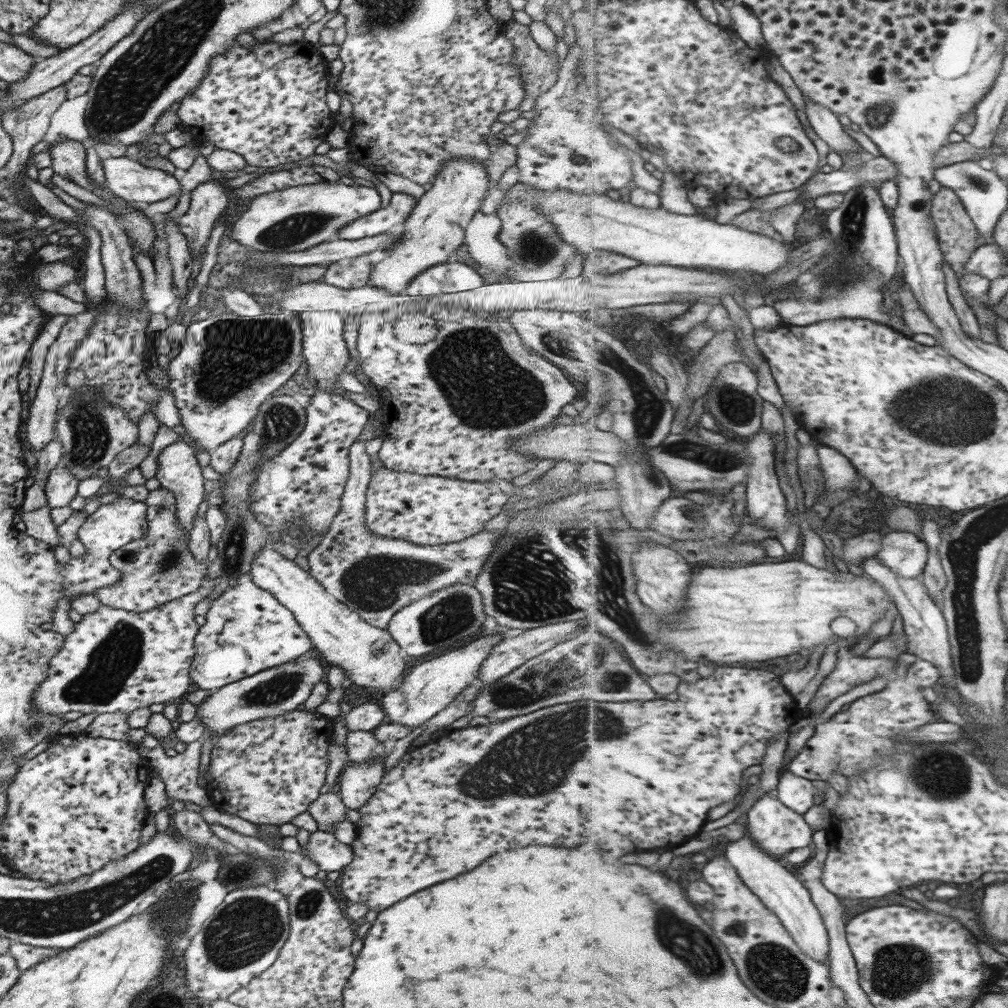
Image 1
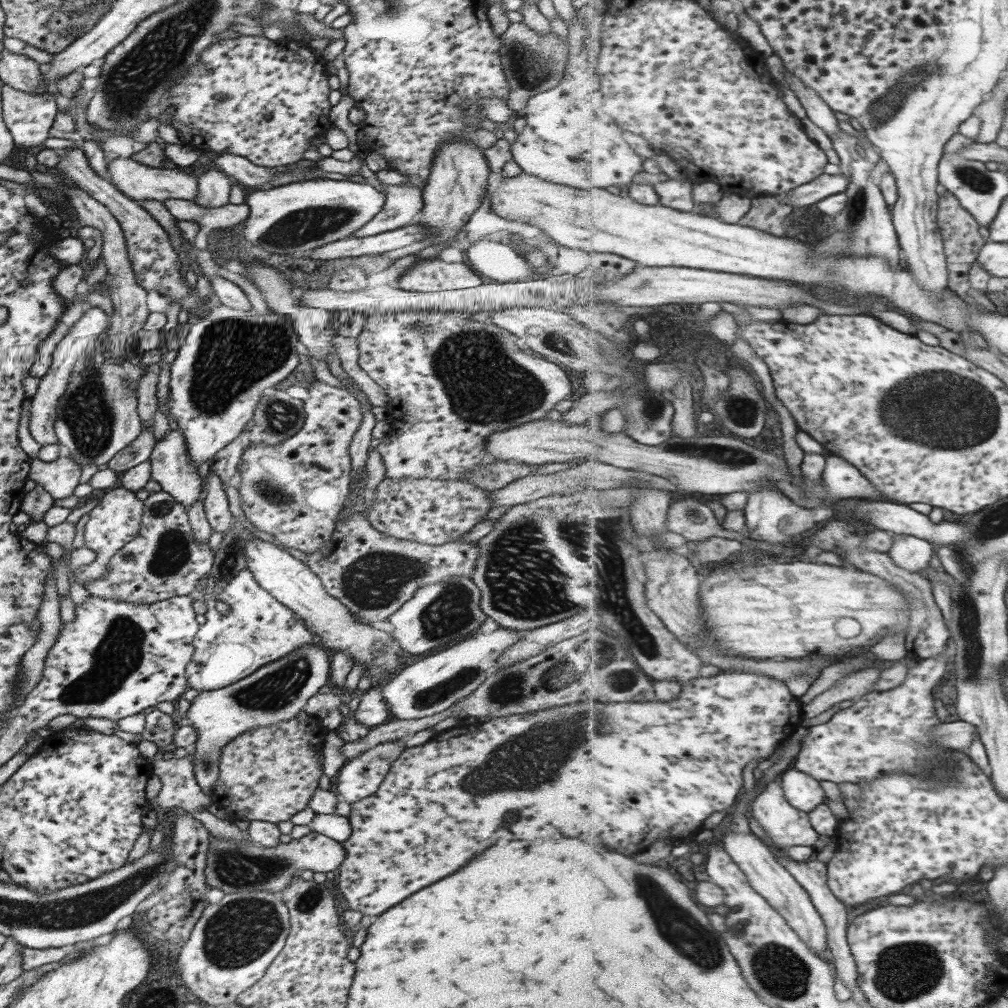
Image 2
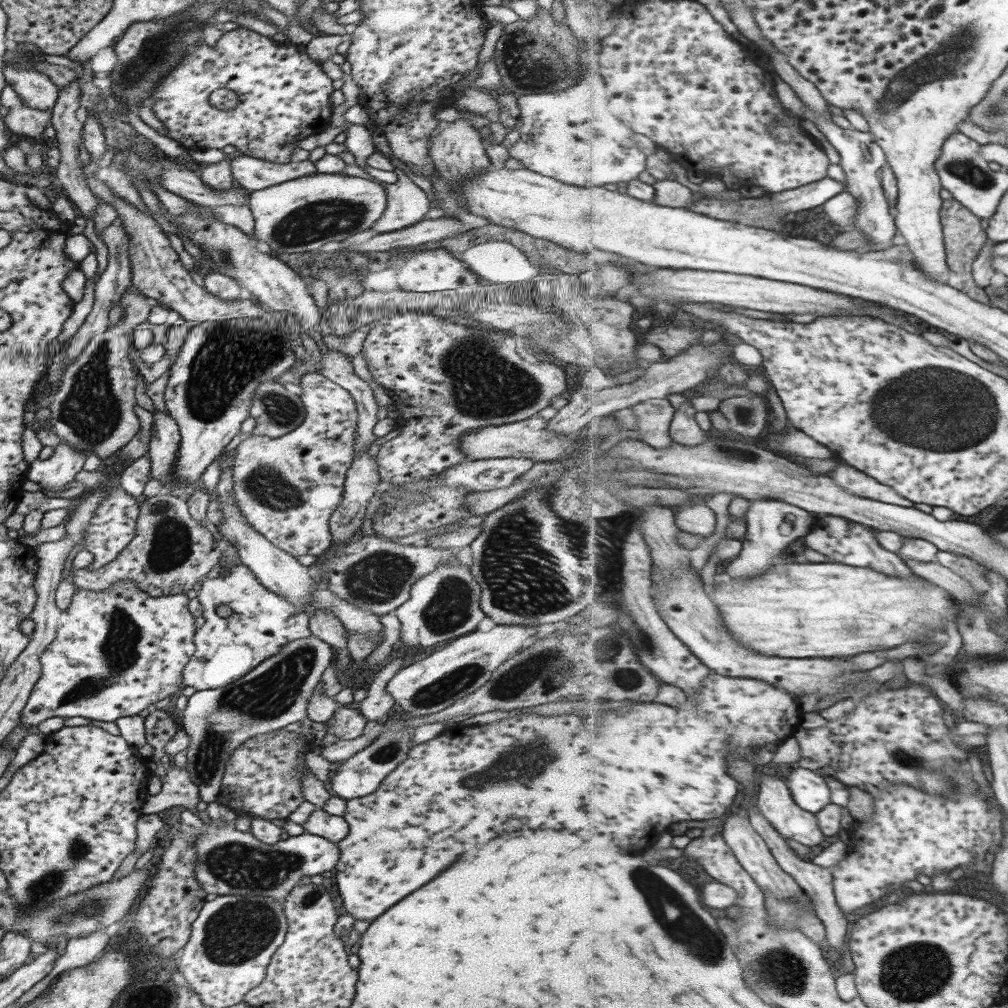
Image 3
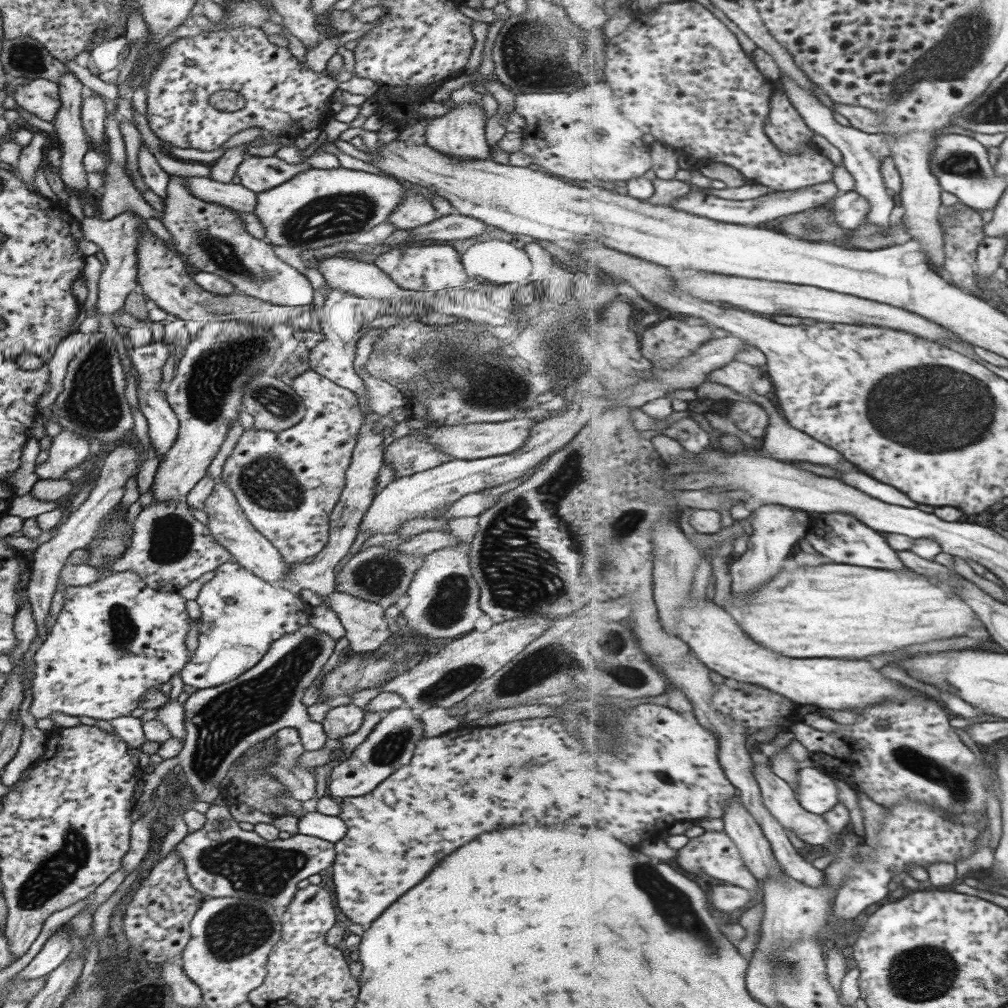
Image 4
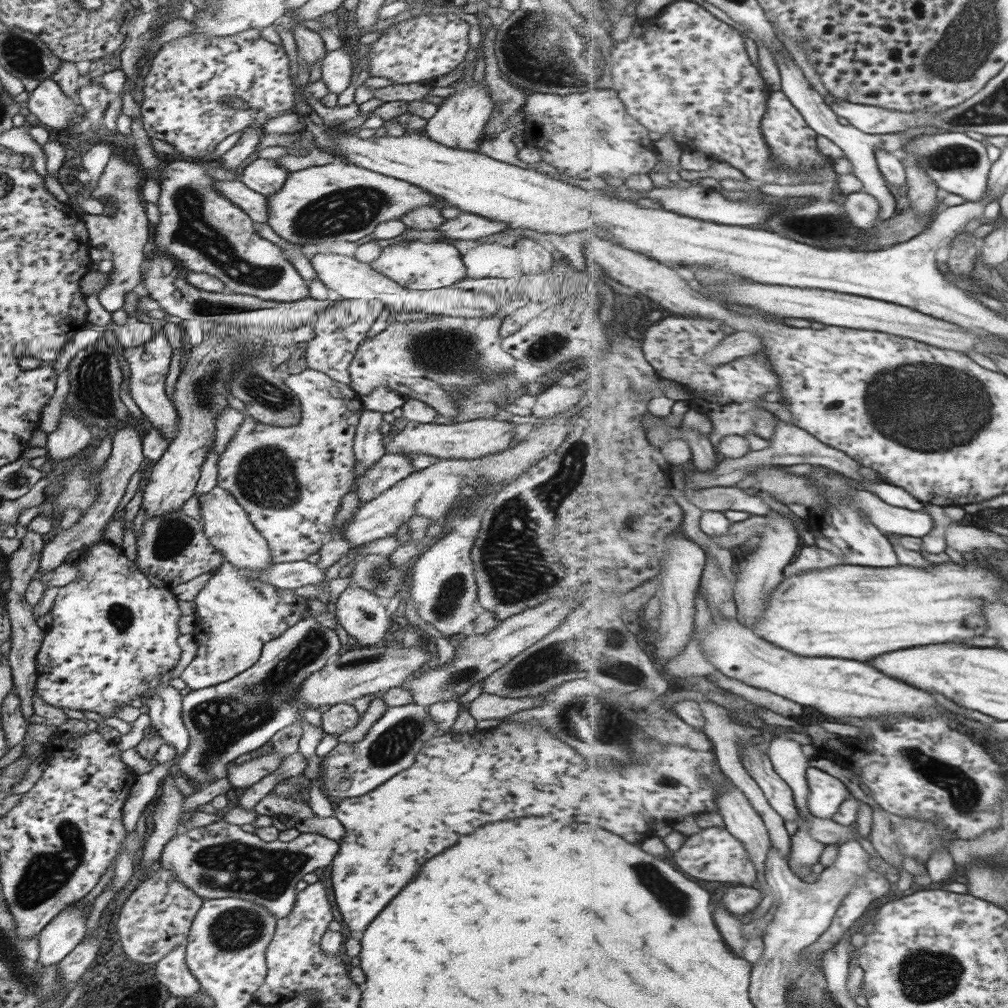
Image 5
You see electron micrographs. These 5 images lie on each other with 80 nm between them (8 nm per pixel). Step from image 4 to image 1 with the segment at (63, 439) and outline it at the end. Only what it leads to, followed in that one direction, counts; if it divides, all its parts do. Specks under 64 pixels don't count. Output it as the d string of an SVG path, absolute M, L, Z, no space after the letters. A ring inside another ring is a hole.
M57 466L48 470L48 474L43 492L47 499L47 510L69 506L71 499L76 497L78 479L69 469Z

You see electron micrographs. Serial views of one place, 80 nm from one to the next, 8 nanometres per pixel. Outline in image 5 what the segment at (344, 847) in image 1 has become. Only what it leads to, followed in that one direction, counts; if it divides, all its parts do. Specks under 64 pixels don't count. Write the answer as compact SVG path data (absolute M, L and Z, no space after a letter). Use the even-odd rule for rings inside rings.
M217 821L204 827L189 828L182 834L173 835L167 841L167 844L163 845L160 852L159 866L165 870L170 870L172 876L199 898L231 897L248 900L265 906L269 914L281 919L290 914L293 908L297 893L294 889L295 884L307 872L313 872L315 868L329 865L337 851L338 841L331 840L320 834L312 832L299 833L295 839L285 843L277 839L265 842L254 832L247 833L239 829L237 825Z

